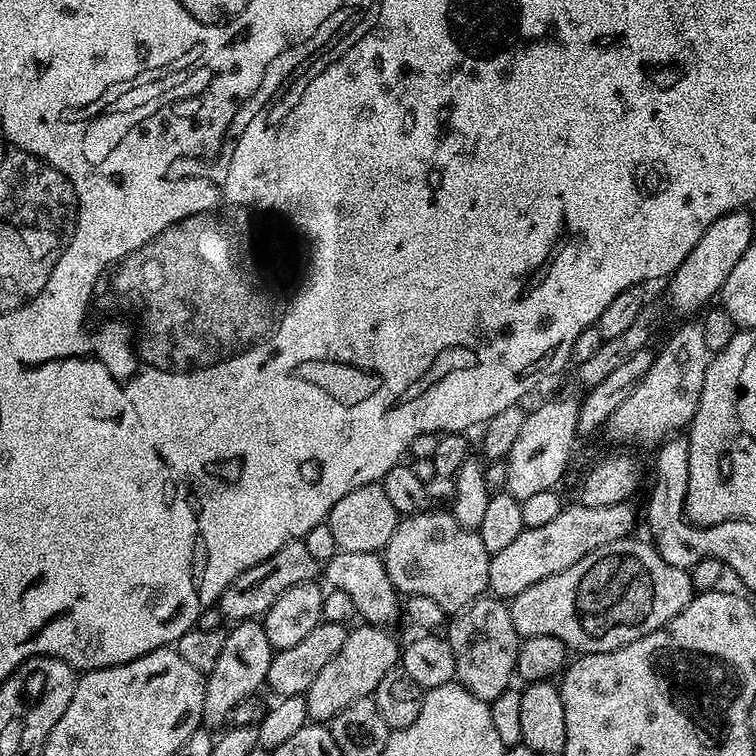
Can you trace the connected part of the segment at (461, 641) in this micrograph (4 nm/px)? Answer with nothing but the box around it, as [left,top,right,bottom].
[446,596,521,702]

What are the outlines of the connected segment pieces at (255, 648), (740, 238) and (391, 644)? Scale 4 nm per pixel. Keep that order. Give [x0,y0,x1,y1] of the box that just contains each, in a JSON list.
[[204,620,274,726],[667,210,753,318],[304,623,402,722]]

